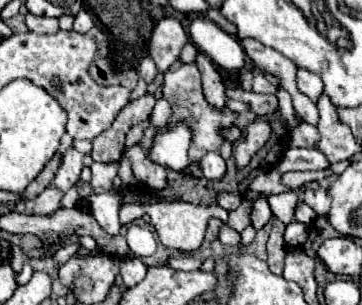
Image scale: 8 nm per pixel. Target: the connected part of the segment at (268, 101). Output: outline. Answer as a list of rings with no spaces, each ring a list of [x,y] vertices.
[[[227,88],[225,94],[228,94],[230,98],[246,102],[256,116],[270,116],[278,110],[276,94],[254,94],[252,91],[246,92],[240,88]]]

